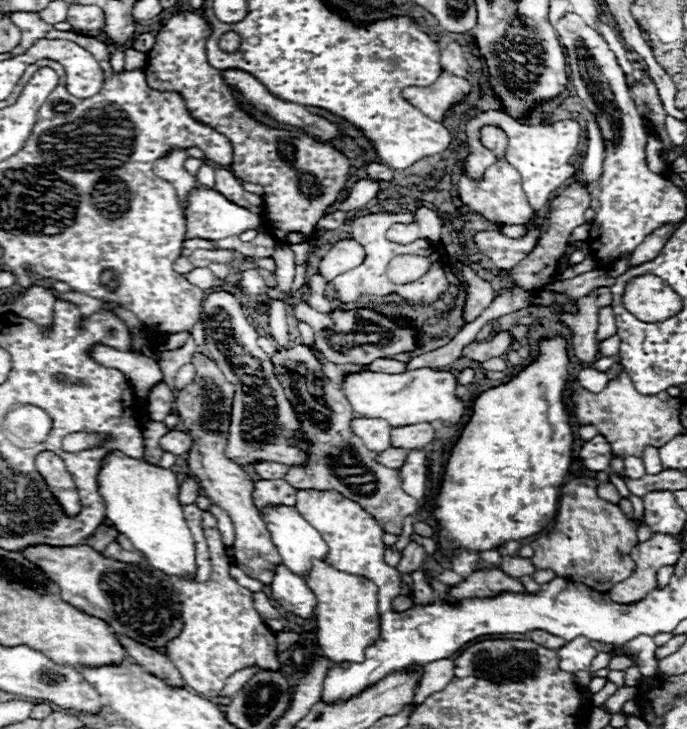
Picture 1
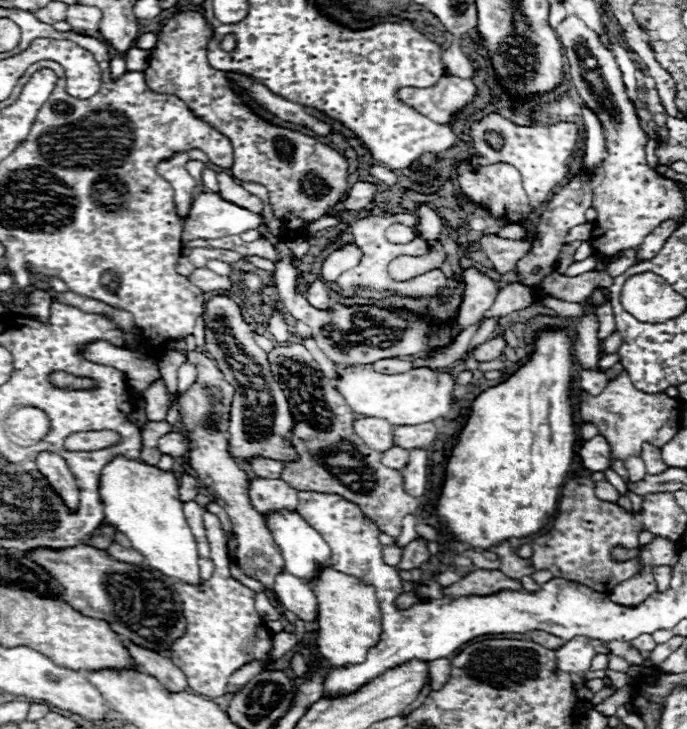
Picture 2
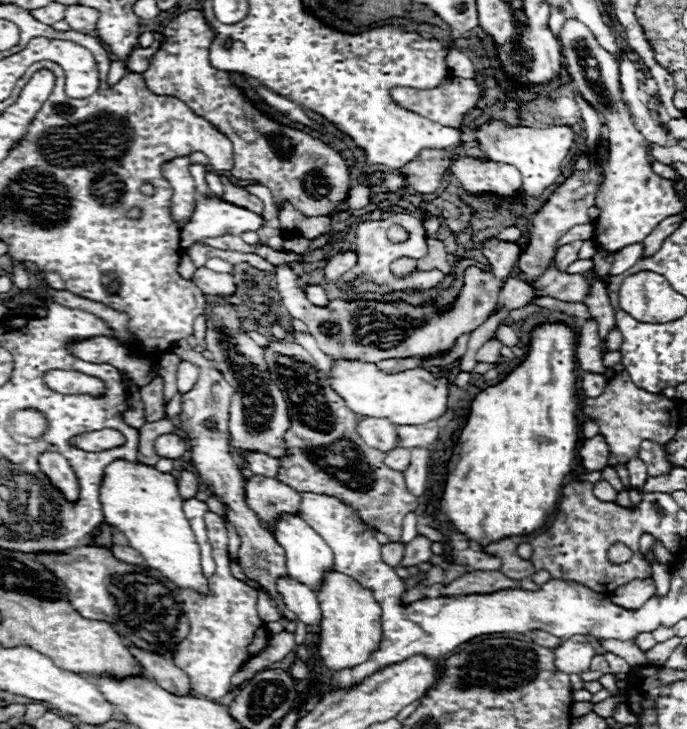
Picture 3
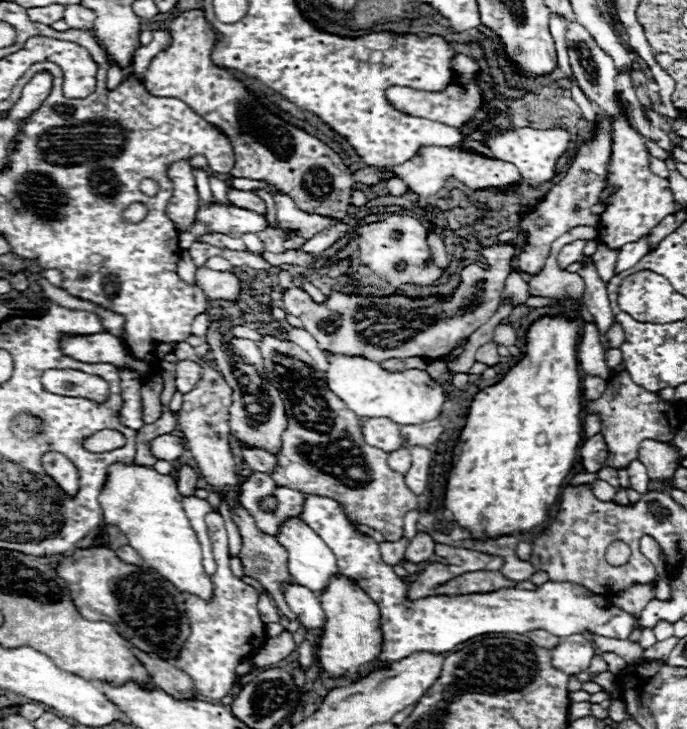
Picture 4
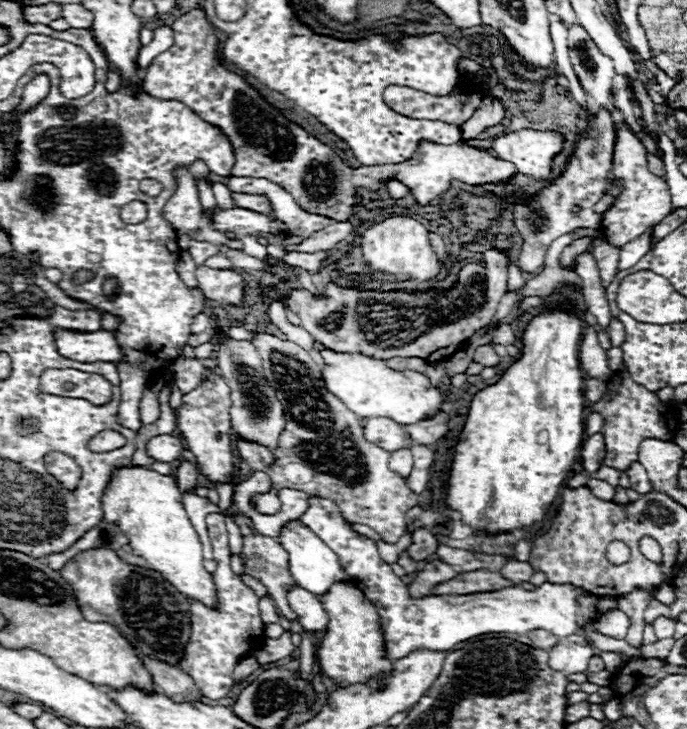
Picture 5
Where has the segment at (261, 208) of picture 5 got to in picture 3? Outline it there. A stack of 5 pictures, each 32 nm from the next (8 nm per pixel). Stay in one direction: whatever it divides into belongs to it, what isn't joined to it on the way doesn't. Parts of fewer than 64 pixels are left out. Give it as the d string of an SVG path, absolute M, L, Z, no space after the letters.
M220 176L220 182L222 182L222 186L224 186L224 200L228 200L228 202L232 202L232 204L236 204L236 206L242 206L242 208L248 208L248 210L252 210L252 212L256 212L256 214L262 214L262 200L260 198L256 198L254 194L250 194L250 192L246 192L244 188L240 188L240 186L236 186L232 180L228 180L226 176Z

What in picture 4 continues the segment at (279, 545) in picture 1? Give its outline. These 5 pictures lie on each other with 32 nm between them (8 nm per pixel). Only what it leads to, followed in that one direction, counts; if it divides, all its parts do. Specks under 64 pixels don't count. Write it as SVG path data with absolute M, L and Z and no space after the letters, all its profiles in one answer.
M288 518L280 524L280 530L276 534L276 540L284 546L284 550L288 552L288 572L290 576L310 588L312 592L322 592L328 586L330 576L340 574L336 568L336 556L334 552L326 546L326 542L300 518Z

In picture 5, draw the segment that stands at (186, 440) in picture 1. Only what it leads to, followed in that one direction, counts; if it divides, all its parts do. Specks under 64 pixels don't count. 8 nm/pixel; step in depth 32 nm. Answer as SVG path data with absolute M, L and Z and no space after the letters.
M170 434L156 436L148 442L148 456L152 456L158 462L174 462L180 458L184 446L182 440Z

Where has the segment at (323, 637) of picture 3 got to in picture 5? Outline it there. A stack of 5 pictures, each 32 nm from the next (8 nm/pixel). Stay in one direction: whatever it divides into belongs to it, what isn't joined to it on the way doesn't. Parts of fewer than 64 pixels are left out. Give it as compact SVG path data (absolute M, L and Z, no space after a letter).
M334 582L332 588L320 596L328 612L328 628L318 648L318 662L324 674L340 686L366 682L380 672L390 672L392 662L384 656L384 634L376 606L364 596L360 588L350 582Z

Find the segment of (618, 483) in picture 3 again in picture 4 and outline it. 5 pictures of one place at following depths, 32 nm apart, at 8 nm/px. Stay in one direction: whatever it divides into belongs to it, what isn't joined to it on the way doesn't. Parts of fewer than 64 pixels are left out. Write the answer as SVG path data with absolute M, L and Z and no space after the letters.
M604 466L604 468L598 472L598 478L600 478L600 480L606 480L608 484L612 484L616 490L620 490L620 488L622 488L622 486L620 486L620 482L618 482L618 472L616 472L616 468Z

